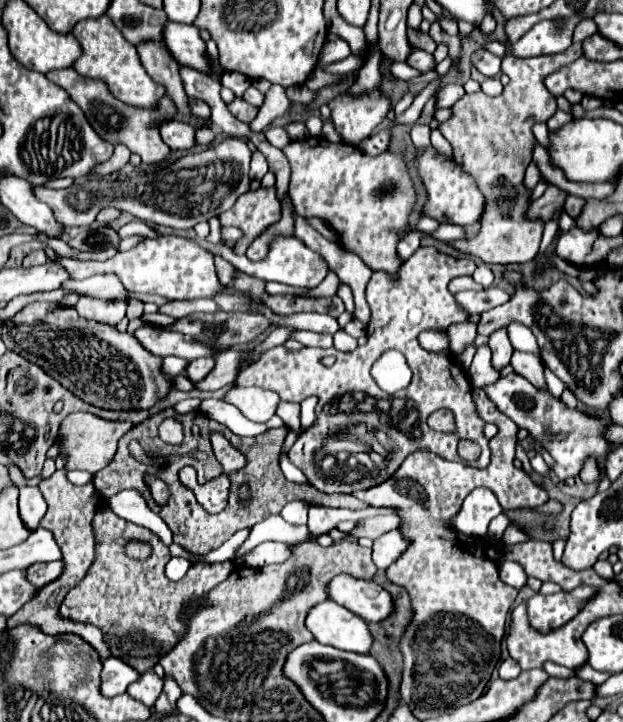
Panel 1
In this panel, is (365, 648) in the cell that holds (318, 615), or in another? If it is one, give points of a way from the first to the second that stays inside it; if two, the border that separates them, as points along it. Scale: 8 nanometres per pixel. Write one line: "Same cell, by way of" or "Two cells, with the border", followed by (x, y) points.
Same cell, by way of (342, 627)

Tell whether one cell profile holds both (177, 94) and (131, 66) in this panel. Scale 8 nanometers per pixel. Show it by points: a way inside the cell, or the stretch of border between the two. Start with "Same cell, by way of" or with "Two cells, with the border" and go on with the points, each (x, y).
Two cells, with the border (137, 47), (143, 68), (145, 68), (154, 83), (165, 87), (165, 95)

